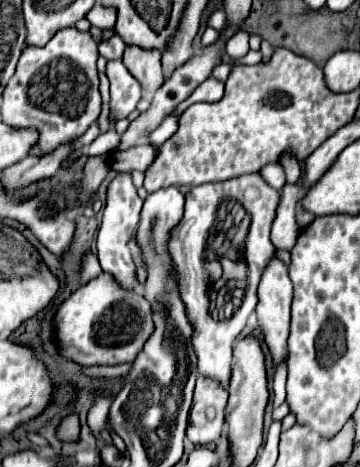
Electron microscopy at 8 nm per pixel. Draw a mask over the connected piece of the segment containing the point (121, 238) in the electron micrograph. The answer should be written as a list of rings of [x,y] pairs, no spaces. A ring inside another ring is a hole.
[[[118,173],[116,179],[108,187],[106,207],[104,207],[104,217],[102,217],[102,223],[100,223],[96,247],[98,247],[98,259],[100,259],[102,271],[110,273],[120,283],[120,287],[124,287],[124,289],[136,289],[138,287],[138,277],[136,277],[138,267],[132,259],[128,243],[132,241],[132,237],[138,229],[140,209],[142,209],[142,199],[136,193],[136,187],[132,183],[130,173]]]

